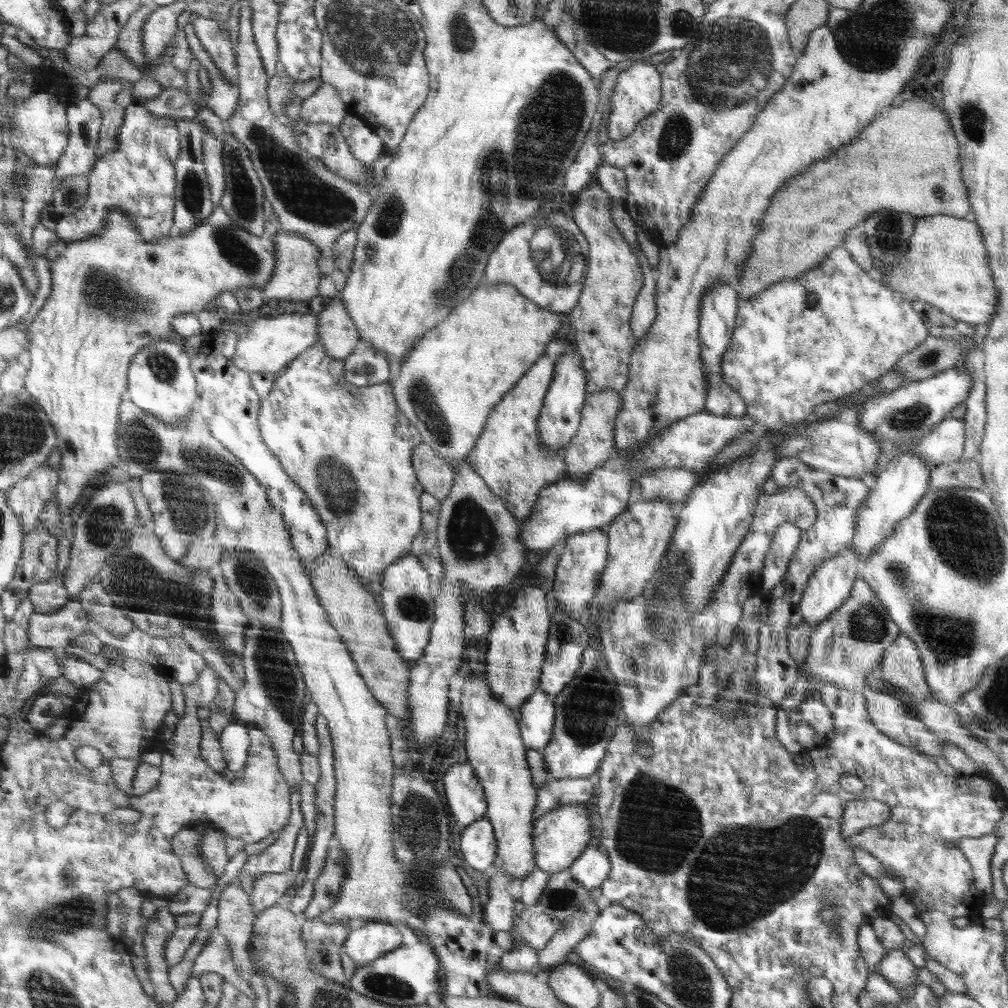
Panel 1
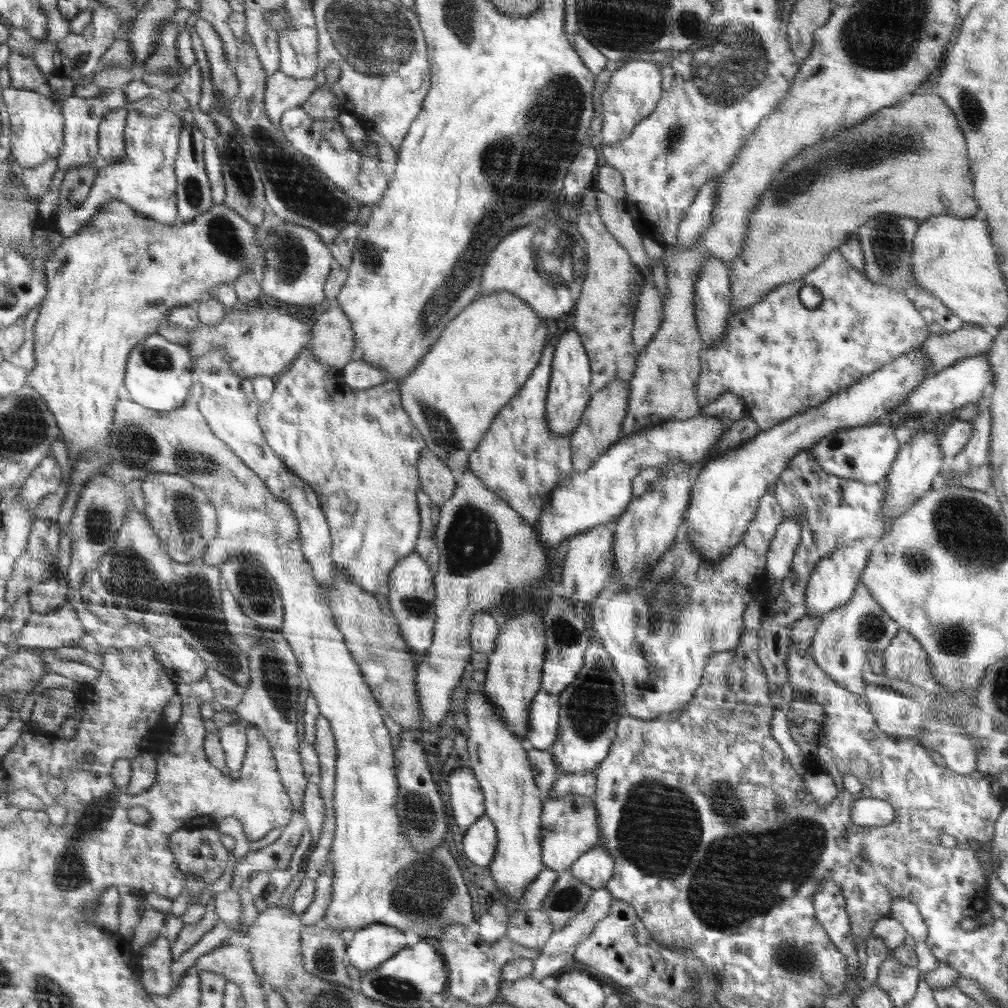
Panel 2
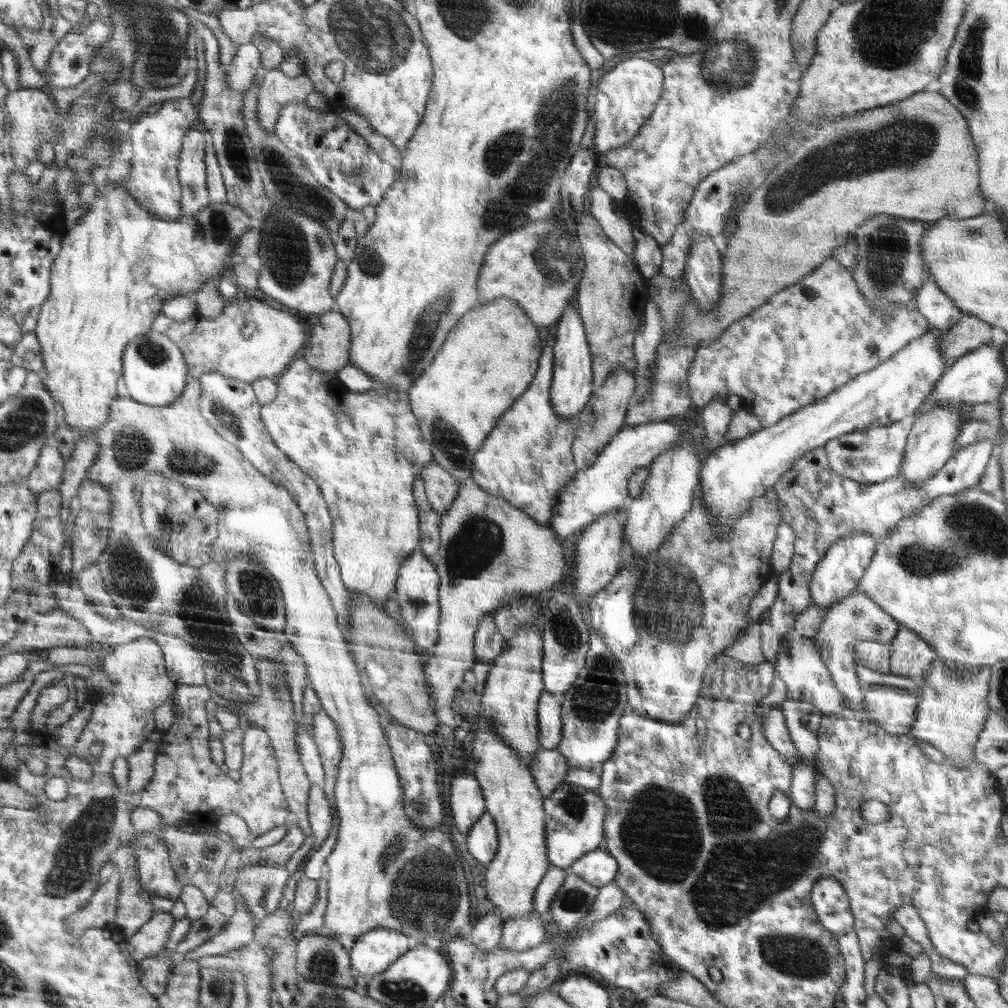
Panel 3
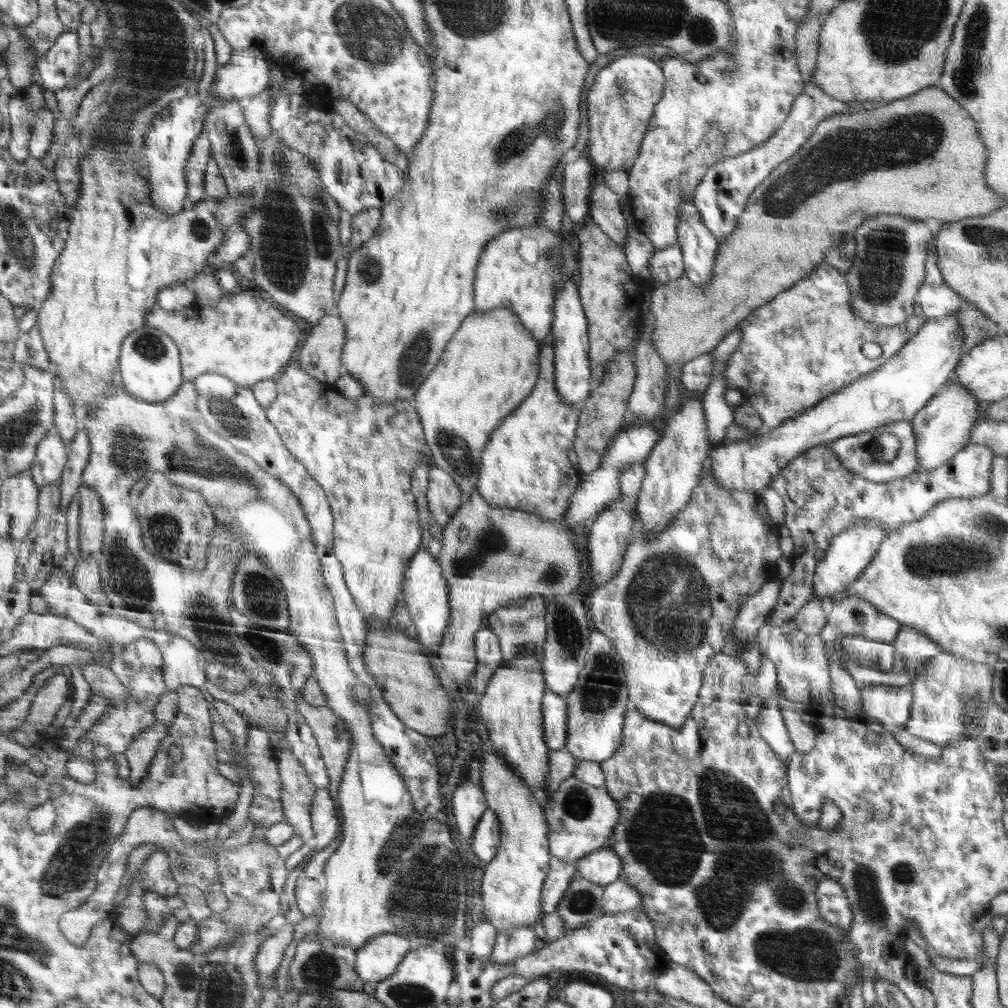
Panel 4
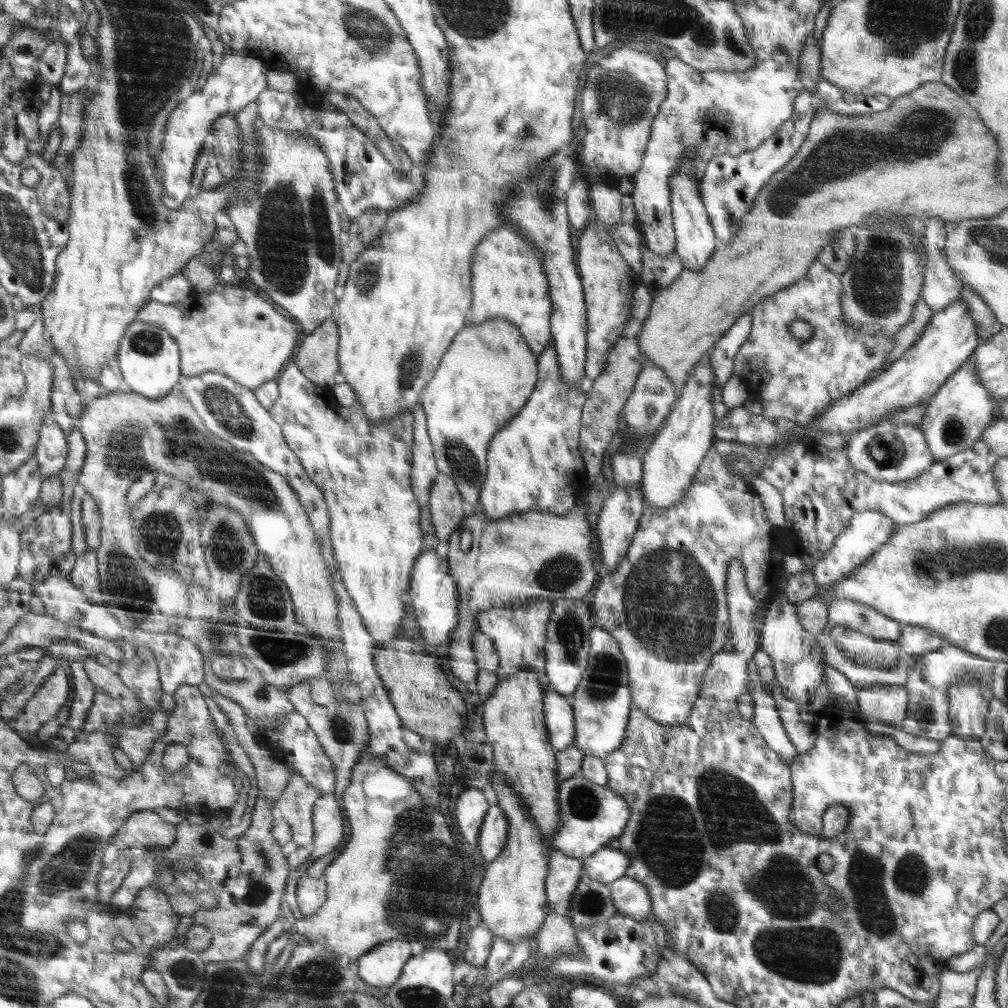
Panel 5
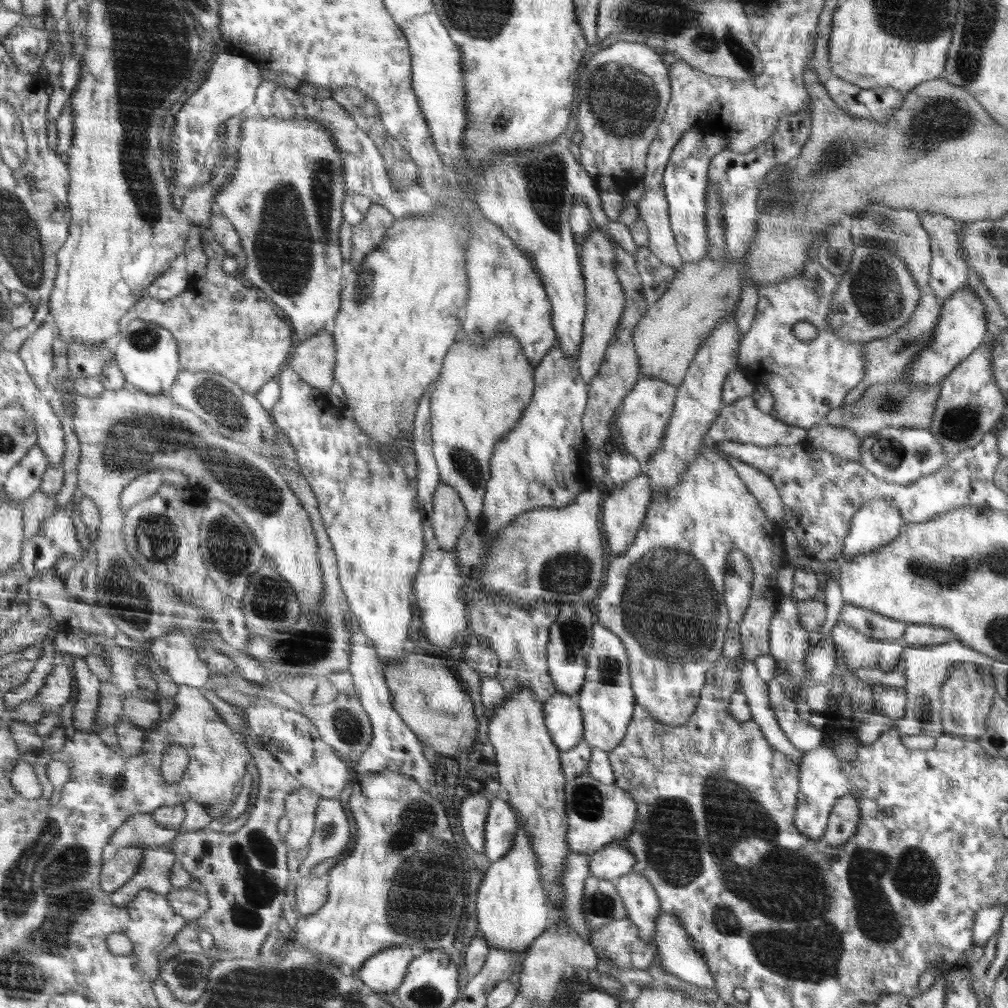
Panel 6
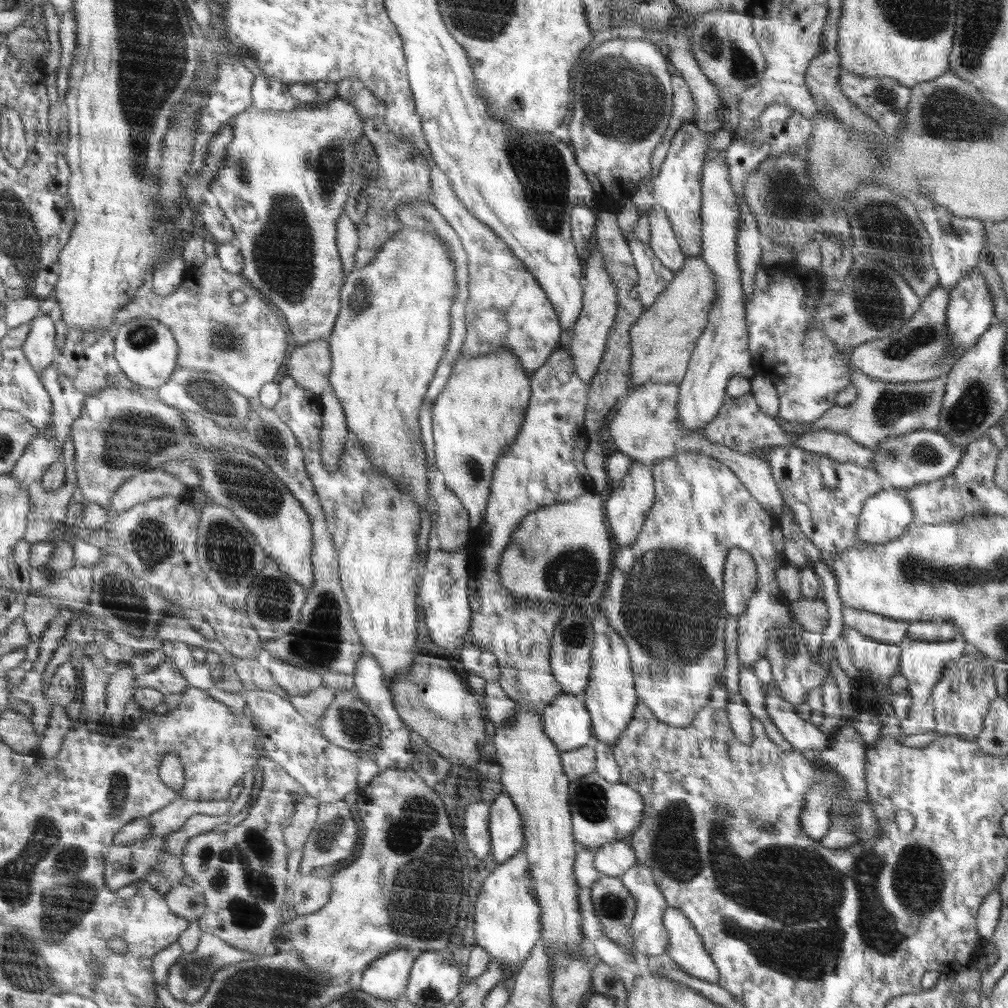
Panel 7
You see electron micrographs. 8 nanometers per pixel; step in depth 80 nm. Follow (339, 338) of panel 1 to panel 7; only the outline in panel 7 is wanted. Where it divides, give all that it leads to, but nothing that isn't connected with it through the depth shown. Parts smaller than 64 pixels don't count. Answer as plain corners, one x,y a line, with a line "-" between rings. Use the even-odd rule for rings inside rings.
324,339
307,342
304,347
294,348
288,359
286,374
292,375
296,382
315,395
331,386
329,374
332,362
328,345
329,342

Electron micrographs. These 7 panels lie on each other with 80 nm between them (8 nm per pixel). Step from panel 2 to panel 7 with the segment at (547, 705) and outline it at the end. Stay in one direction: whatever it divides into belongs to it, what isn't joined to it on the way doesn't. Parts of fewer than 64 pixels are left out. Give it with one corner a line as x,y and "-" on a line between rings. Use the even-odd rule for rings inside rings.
560,694
541,718
548,738
555,742
560,752
594,742
595,728
591,712
584,703
584,694

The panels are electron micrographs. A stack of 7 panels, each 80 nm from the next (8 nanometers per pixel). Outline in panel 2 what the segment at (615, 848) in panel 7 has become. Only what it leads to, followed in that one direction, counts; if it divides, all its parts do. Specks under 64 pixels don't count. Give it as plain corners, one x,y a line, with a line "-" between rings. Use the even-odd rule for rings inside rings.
600,845
587,850
570,868
574,878
592,889
606,886
615,874
613,855

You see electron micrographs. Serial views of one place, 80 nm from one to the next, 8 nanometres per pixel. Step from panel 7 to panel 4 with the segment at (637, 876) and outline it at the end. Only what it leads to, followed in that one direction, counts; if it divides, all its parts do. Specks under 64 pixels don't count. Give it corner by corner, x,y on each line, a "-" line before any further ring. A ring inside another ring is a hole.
622,878
603,886
602,910
605,914
621,913
641,909
641,896
630,882

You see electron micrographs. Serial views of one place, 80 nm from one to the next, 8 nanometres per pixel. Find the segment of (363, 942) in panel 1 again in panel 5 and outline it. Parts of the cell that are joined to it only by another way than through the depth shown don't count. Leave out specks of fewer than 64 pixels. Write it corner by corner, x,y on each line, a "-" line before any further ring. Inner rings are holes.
388,939
382,944
368,950
362,957
358,957
358,975
360,979
371,986
388,986
393,982
399,981
402,977
403,966
412,956
410,942
405,940

